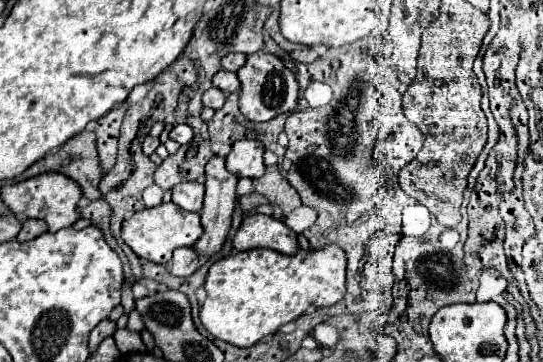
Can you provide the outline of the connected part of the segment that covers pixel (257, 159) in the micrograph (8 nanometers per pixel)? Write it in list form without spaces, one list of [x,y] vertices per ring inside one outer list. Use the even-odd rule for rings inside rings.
[[[238,140],[232,144],[230,154],[226,156],[228,172],[236,176],[258,178],[264,174],[264,146],[258,140]]]

